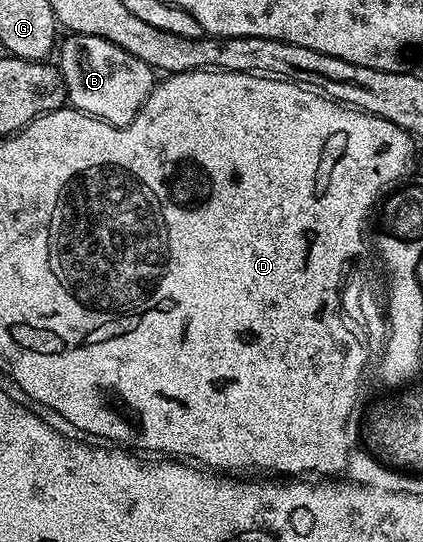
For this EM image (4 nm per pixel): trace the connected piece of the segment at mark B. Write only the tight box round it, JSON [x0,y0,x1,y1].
[56,33,156,125]

